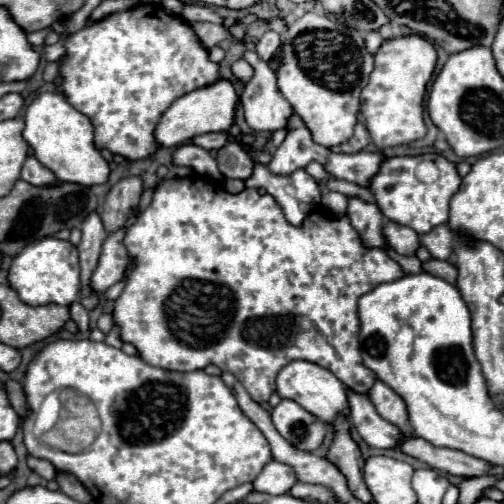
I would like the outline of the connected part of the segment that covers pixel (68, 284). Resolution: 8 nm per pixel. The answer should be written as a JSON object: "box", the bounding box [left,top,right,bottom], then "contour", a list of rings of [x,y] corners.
{"box":[8,238,80,306],"contour":[[[42,238],[38,242],[32,242],[12,260],[8,270],[8,282],[24,304],[70,306],[80,292],[78,250],[68,240],[58,240],[58,238]]]}

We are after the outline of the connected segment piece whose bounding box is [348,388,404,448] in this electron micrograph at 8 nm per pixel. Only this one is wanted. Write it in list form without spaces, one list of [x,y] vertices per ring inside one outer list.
[[[348,388],[348,408],[350,408],[350,420],[358,434],[374,448],[398,448],[404,440],[404,430],[396,428],[394,424],[388,424],[376,408],[372,408],[372,402],[366,394],[358,394]]]

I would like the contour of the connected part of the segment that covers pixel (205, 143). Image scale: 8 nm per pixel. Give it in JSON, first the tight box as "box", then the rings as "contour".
{"box":[192,132,226,150],"contour":[[[216,132],[216,134],[202,134],[202,136],[196,136],[192,140],[196,146],[204,148],[204,150],[218,150],[226,144],[226,134],[222,132]]]}

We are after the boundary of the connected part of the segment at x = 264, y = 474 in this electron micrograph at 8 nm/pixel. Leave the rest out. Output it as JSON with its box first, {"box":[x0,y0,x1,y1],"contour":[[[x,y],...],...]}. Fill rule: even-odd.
{"box":[254,460,296,494],"contour":[[[272,460],[262,468],[258,478],[254,480],[254,490],[266,492],[266,494],[286,494],[290,492],[294,482],[296,482],[296,476],[292,468]]]}

